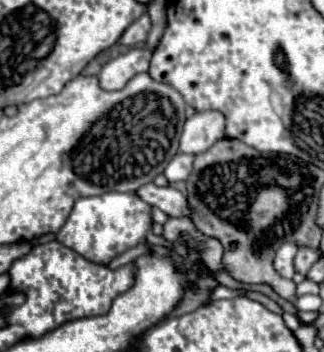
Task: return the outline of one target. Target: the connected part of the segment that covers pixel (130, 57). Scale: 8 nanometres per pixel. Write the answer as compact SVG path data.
M131 48L119 58L107 62L99 72L99 86L103 90L121 90L133 76L149 70L151 52L145 48Z

